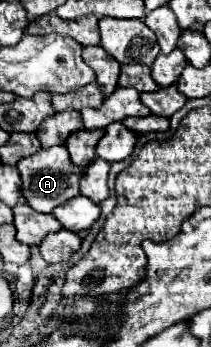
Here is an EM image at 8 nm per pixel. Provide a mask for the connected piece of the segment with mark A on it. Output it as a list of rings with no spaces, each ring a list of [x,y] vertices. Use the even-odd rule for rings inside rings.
[[[54,146],[48,150],[40,148],[36,154],[22,158],[16,168],[22,174],[22,194],[28,202],[28,206],[36,212],[52,212],[56,206],[60,206],[66,200],[76,198],[80,194],[78,182],[84,172],[78,166],[72,166],[66,146]]]

